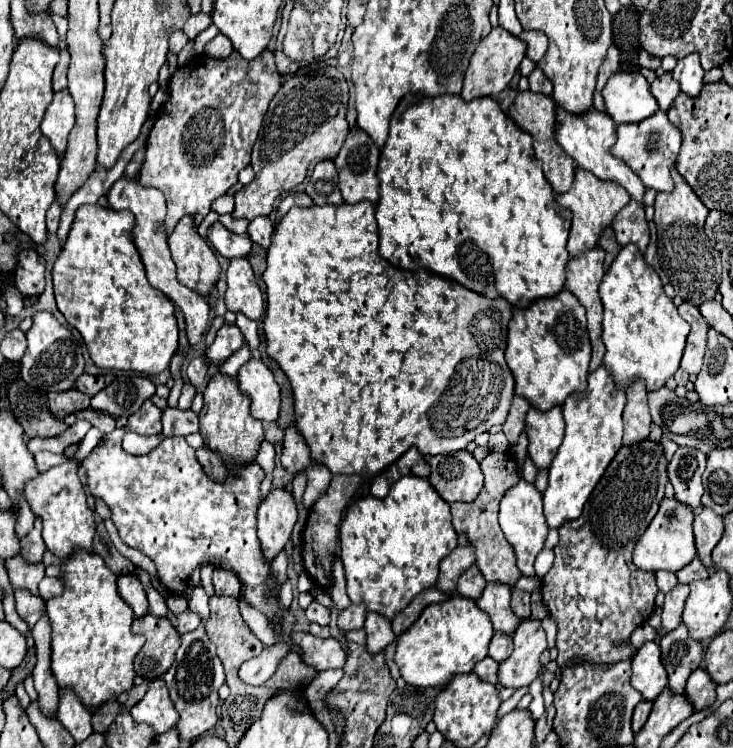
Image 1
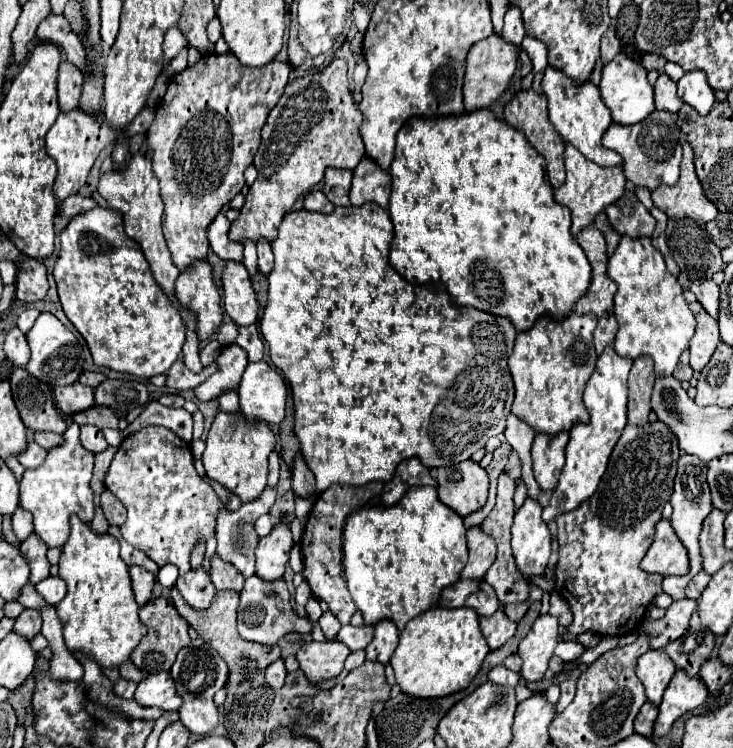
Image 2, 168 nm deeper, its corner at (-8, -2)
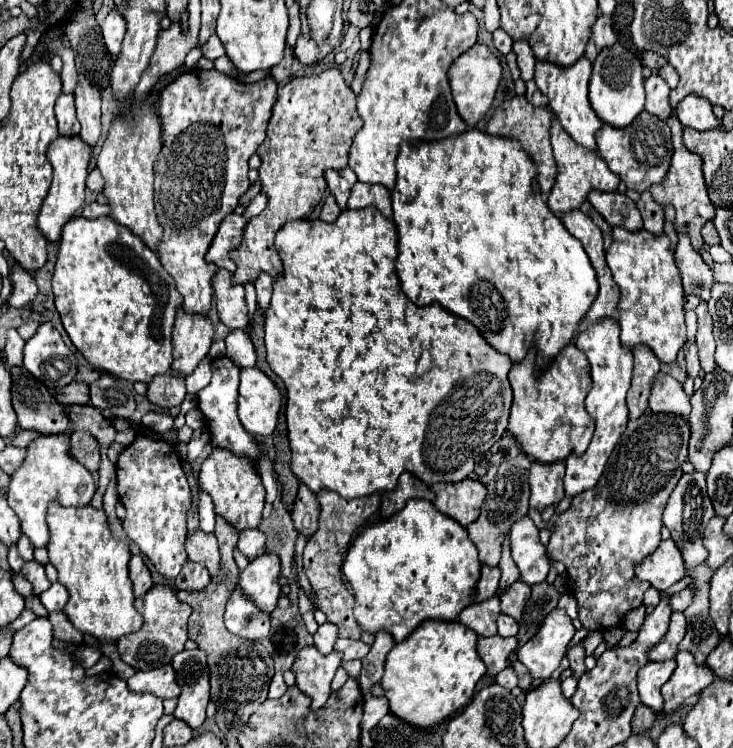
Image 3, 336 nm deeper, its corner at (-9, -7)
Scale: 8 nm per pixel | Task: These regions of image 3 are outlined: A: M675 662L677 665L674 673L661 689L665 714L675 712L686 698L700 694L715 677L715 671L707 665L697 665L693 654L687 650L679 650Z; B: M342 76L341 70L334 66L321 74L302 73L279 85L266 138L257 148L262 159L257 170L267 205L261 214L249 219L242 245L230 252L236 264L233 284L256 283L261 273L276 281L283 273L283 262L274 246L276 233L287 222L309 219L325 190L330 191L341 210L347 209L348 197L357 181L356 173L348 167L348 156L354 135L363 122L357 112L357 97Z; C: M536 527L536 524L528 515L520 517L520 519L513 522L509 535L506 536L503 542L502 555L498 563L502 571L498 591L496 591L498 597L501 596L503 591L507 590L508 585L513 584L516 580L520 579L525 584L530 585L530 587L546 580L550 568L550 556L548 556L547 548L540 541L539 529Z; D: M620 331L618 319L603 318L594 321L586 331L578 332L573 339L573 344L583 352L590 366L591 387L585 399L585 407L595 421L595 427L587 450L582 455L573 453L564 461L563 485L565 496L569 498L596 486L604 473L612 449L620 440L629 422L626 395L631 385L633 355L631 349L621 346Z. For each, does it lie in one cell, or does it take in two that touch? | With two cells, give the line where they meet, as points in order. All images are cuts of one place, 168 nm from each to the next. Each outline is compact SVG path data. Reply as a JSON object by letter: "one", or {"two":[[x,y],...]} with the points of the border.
{"A":"one","B":{"two":[[347,167],[344,166],[339,169],[328,168],[323,173],[327,189]]},"C":{"two":[[509,535],[509,552],[519,573],[519,578]]},"D":"one"}

